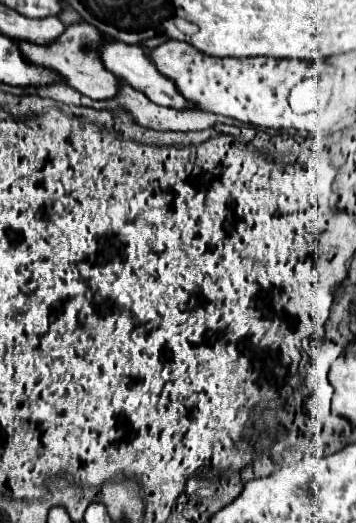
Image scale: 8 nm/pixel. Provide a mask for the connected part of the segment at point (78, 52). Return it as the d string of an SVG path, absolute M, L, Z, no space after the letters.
M80 21L80 23L66 27L62 37L48 47L40 47L40 45L34 45L28 41L20 41L18 45L20 45L20 51L24 53L24 57L28 57L32 63L56 69L60 75L64 75L66 85L78 89L80 93L84 93L90 99L106 101L106 99L114 99L118 95L122 81L112 71L106 71L106 67L100 59L102 43L104 43L104 35L100 31L96 31L96 27L88 25L86 21Z

